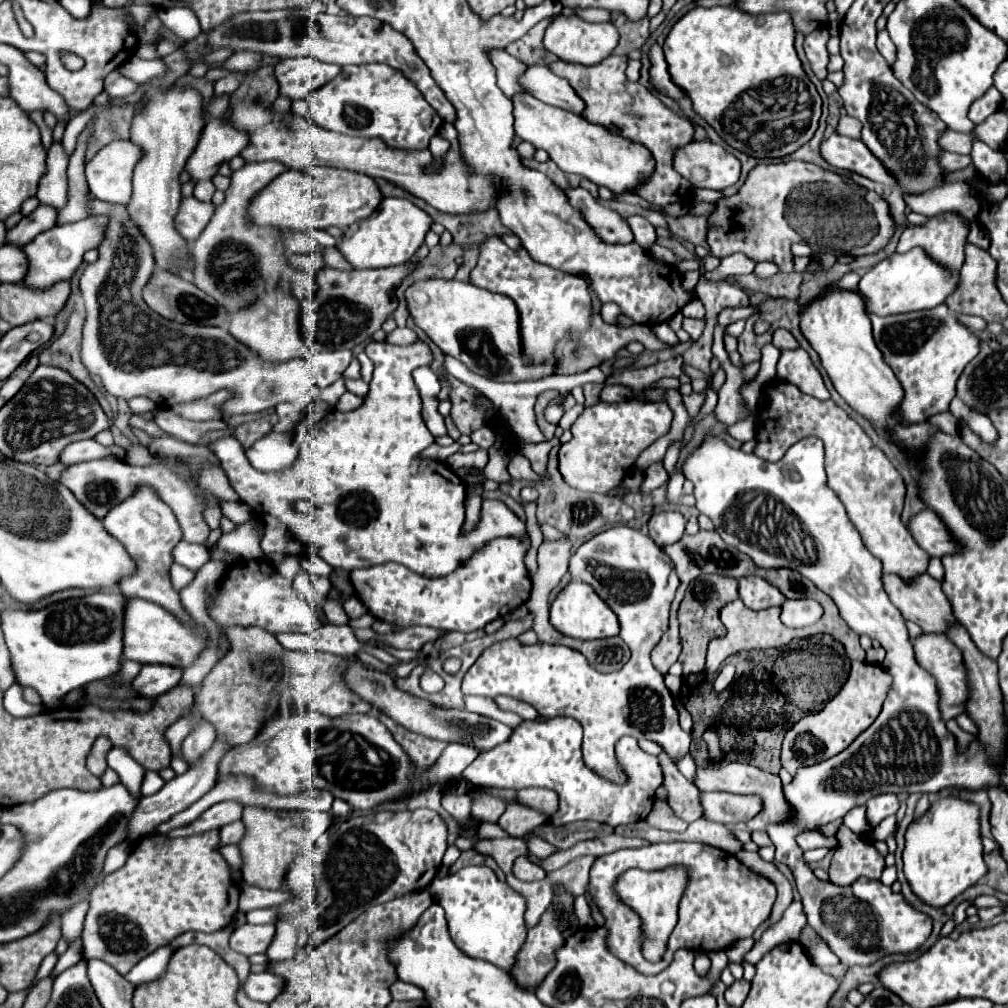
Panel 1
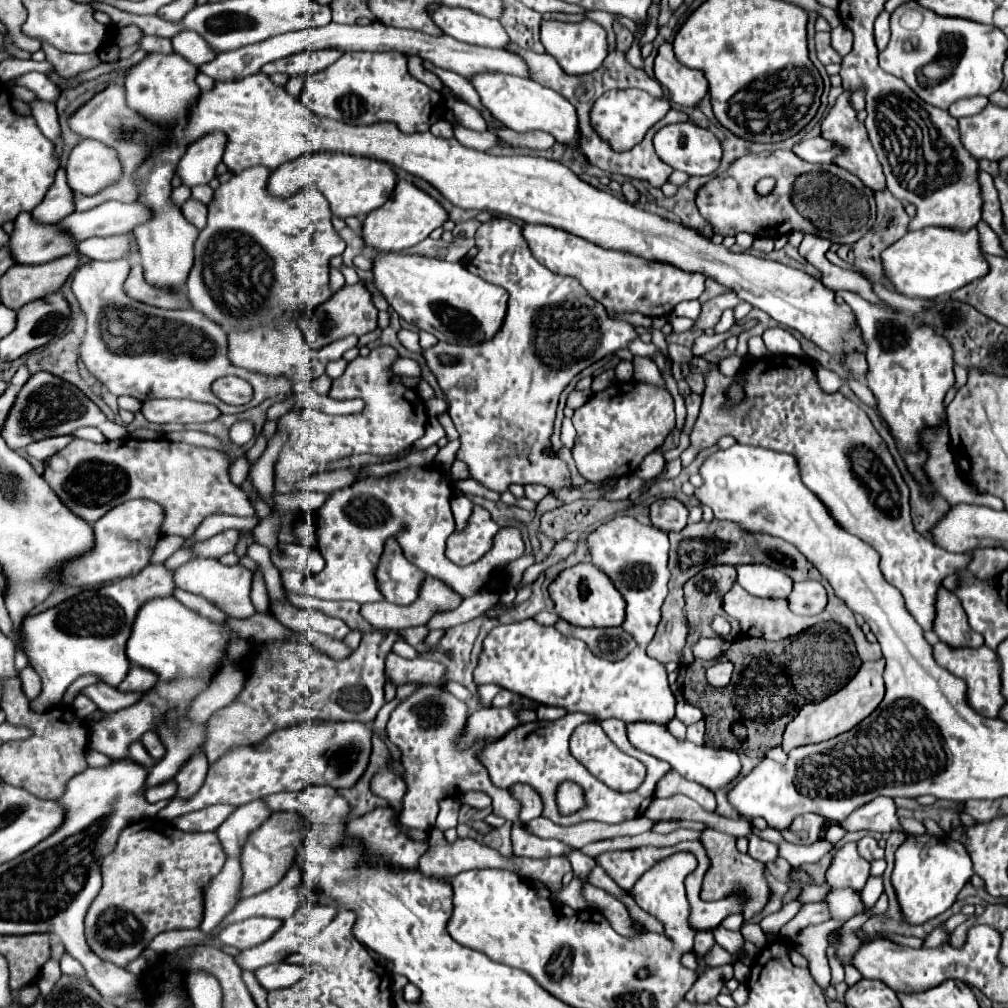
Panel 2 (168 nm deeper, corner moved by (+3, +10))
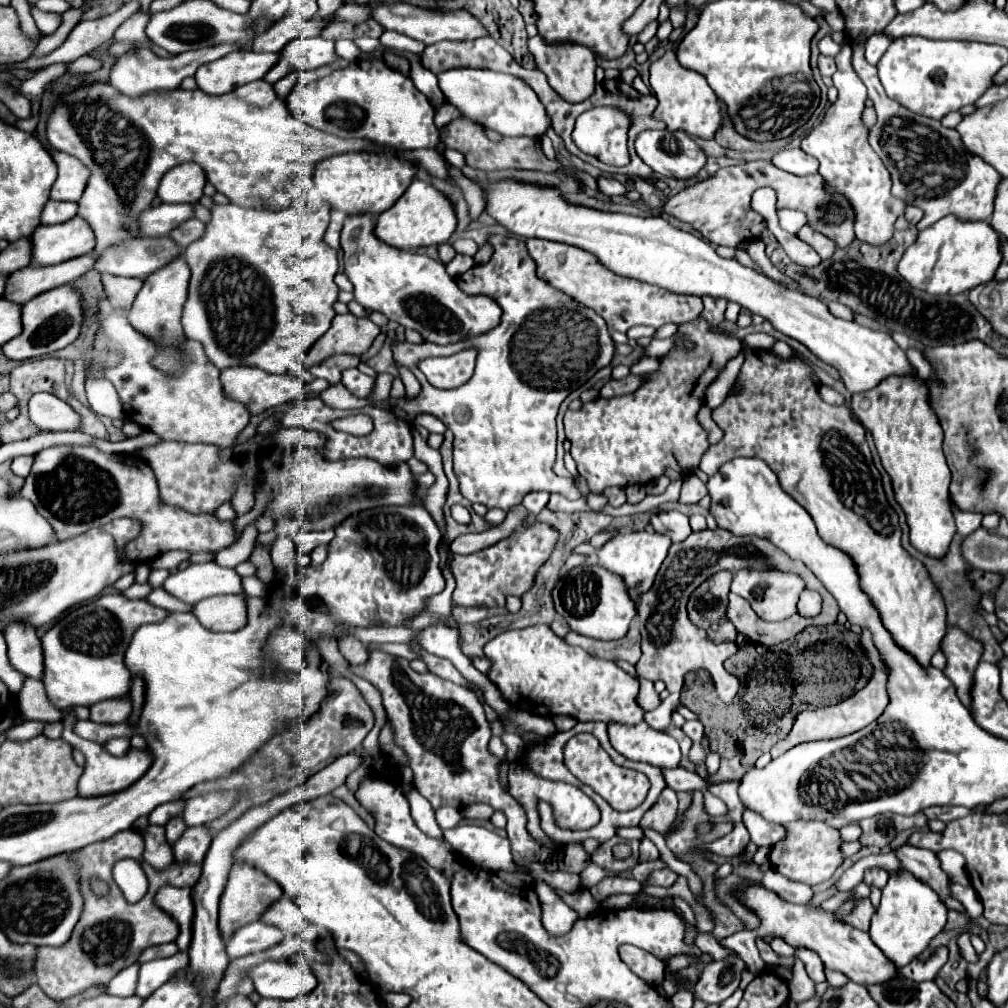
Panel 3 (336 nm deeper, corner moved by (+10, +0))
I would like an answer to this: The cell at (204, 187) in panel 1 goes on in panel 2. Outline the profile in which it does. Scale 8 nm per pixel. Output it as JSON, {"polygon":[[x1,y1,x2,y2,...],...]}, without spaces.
{"polygon":[[194,186,192,188,192,198,196,198,196,200,200,200,202,204,208,204,210,200,212,200,212,188,210,186]]}

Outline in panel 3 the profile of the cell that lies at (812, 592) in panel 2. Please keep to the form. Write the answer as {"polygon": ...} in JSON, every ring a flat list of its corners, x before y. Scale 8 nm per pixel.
{"polygon":[[805,590,799,600,799,614,801,616,817,616,821,612,821,594,815,590]]}

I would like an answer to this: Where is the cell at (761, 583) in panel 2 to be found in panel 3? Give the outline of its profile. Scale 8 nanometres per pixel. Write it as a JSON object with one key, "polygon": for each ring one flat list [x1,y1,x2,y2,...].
{"polygon":[[745,568,733,574,733,584,731,584,731,592,745,598,751,604,751,608,767,622,777,622,797,614,797,602,803,590,805,590,803,580,797,574,783,572,783,570,747,570]]}

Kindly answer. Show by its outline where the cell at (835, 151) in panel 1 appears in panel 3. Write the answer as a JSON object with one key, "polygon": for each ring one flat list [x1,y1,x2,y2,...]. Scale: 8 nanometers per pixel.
{"polygon":[[791,148,791,150,781,150,773,156,771,160,777,168,787,170,795,176,809,176,809,174,817,174,819,162,815,158,811,158,809,154,805,154,801,148]]}

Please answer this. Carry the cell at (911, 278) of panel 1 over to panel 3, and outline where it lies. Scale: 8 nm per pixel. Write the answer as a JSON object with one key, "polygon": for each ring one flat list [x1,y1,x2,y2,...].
{"polygon":[[945,216,927,230,921,230,917,240,905,250,897,270,899,274,919,290,929,294,961,294,979,284,993,280,997,266,1001,264,1001,236,991,228,987,220,959,220,957,216]]}

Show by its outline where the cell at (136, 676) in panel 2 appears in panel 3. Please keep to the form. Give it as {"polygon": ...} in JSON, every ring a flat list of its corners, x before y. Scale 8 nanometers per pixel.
{"polygon":[[117,698,117,700,103,700,89,706,89,720,97,724,121,724,131,714,131,700]]}

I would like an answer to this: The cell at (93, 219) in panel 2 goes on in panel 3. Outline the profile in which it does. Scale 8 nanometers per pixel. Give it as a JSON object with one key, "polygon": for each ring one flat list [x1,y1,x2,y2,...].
{"polygon":[[159,204,139,216,143,236,167,236,185,220,195,218,193,204]]}

